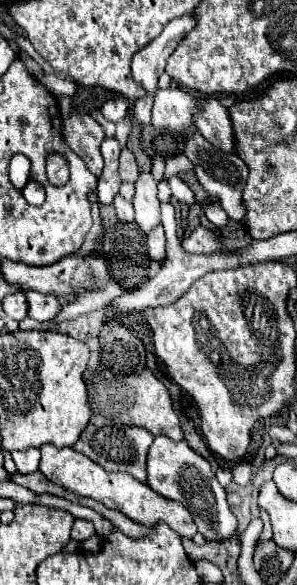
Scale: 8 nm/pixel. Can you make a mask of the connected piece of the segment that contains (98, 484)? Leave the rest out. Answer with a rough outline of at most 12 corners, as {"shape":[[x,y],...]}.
{"shape":[[40,448],[40,472],[130,520],[168,524],[192,538],[196,524],[148,484],[106,472],[72,448]]}

